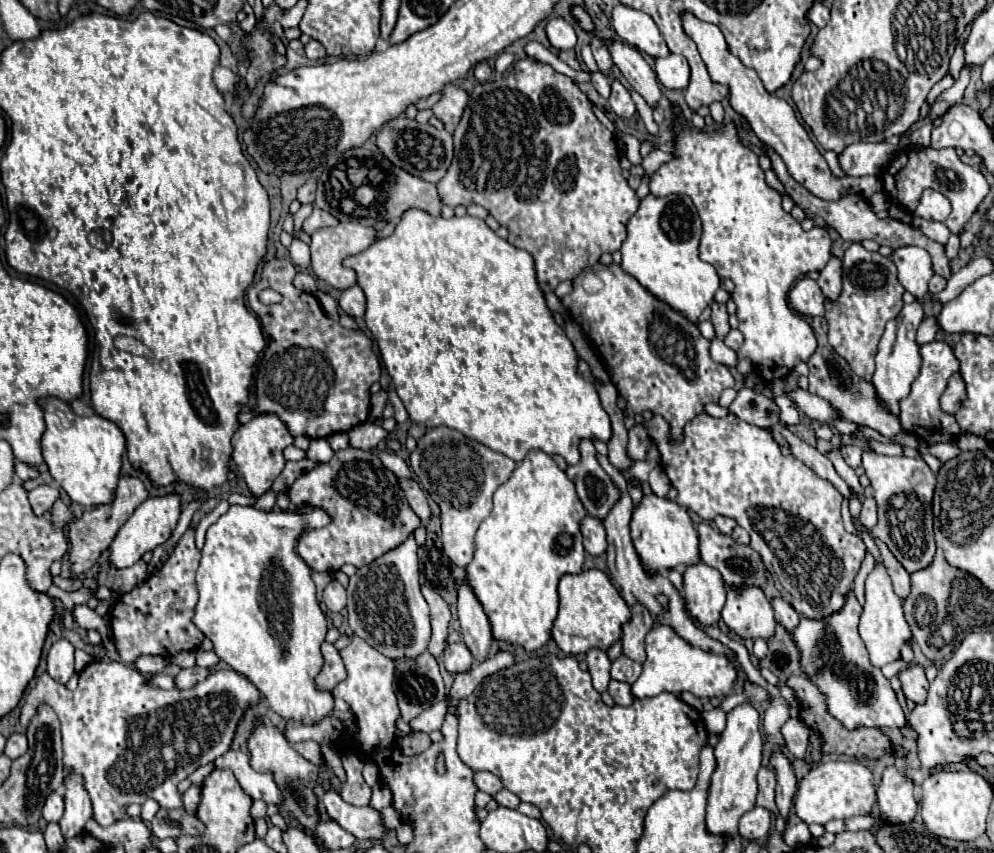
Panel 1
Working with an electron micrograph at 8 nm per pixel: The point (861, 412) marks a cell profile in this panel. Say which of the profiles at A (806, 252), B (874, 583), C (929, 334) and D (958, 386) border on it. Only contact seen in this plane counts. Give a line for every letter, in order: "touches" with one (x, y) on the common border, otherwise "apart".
A: touches (816, 345)
B: apart
C: apart
D: apart

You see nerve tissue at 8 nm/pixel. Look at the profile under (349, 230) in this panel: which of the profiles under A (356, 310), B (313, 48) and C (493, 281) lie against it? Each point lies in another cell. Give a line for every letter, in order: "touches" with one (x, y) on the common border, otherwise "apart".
A: touches (349, 287)
B: apart
C: touches (354, 254)

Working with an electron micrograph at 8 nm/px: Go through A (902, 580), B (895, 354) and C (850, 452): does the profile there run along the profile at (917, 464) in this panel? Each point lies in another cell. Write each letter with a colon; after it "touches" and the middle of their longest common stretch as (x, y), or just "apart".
A: touches (892, 555)
B: apart
C: touches (861, 454)

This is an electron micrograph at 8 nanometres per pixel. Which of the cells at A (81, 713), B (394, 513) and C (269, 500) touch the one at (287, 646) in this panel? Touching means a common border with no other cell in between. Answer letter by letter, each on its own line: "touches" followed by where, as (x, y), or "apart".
A: touches (248, 680)
B: touches (311, 528)
C: touches (262, 510)

